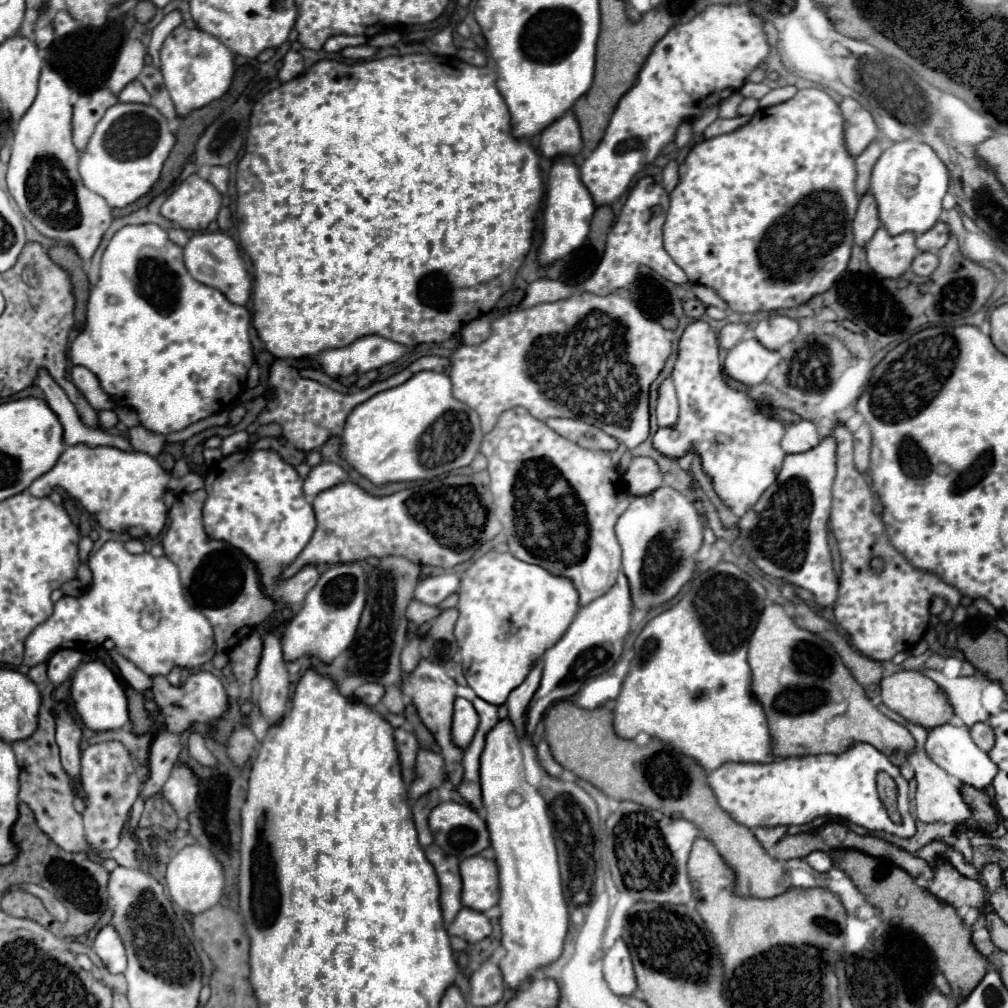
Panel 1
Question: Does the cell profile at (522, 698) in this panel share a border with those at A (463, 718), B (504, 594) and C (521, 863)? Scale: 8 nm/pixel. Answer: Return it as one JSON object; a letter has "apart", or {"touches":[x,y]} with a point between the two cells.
{"A":"apart","B":{"touches":[521,683]},"C":{"touches":[514,727]}}

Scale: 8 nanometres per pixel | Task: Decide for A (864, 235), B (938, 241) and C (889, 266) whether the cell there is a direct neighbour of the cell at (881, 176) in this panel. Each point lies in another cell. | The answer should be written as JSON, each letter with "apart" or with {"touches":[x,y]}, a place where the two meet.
{"A":{"touches":[876,206]},"B":{"touches":[928,229]},"C":{"touches":[897,234]}}

